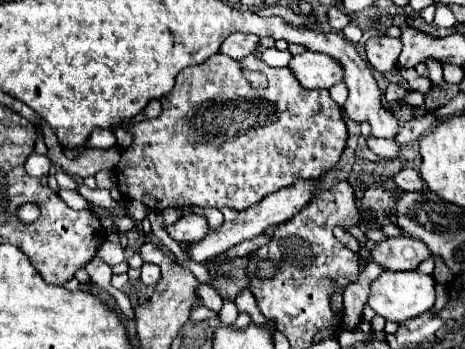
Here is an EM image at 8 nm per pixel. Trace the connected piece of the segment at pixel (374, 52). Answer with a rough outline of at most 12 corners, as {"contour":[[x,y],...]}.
{"contour":[[401,38],[367,40],[367,60],[391,72],[403,50]]}

